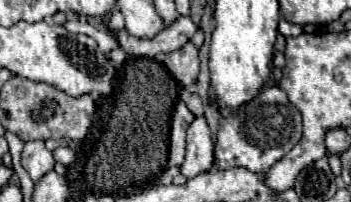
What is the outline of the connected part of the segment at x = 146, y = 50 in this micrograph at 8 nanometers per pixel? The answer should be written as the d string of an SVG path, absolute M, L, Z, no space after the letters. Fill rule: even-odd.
M179 17L175 25L163 29L151 41L139 41L137 37L131 37L127 31L113 33L113 37L119 39L121 49L135 57L155 57L159 53L171 53L175 49L181 49L187 41L191 41L195 31L199 31L199 25L193 23L191 17Z

